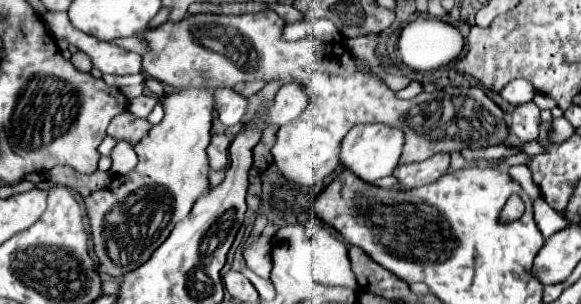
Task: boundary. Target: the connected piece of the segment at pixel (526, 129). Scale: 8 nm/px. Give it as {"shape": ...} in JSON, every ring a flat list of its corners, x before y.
{"shape":[[534,101,514,107,510,129,522,141,534,141,538,137,538,127,540,127,540,109]]}

